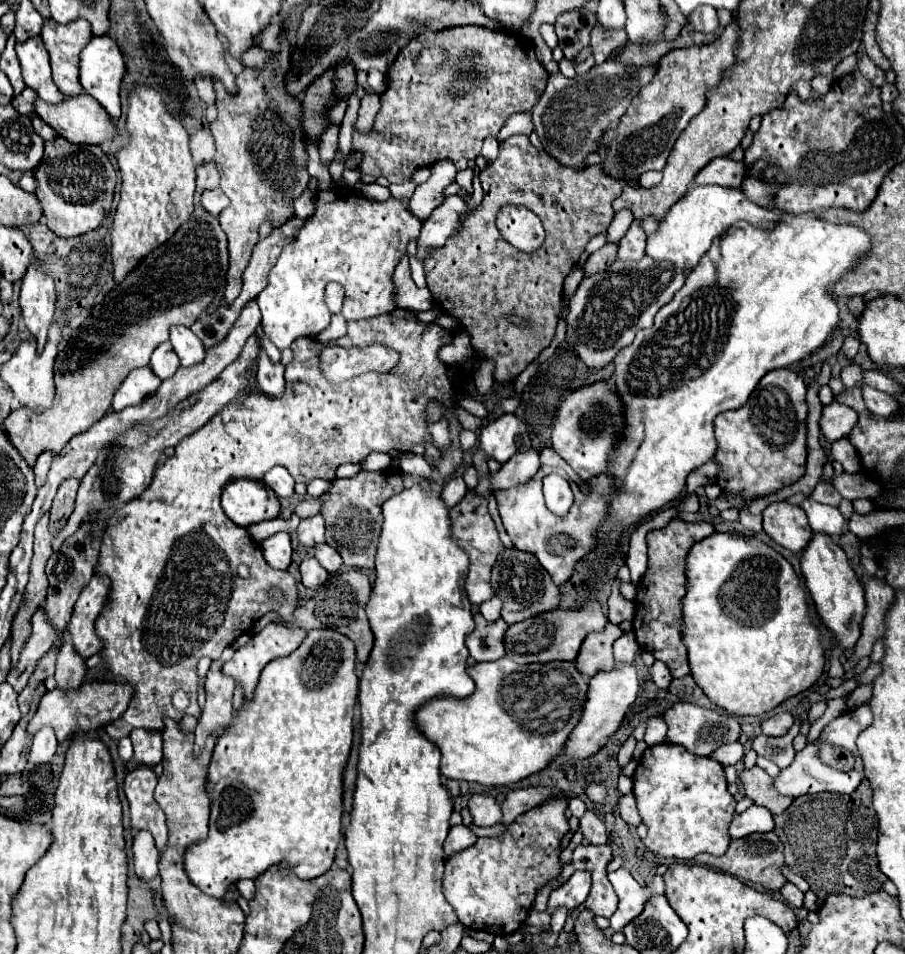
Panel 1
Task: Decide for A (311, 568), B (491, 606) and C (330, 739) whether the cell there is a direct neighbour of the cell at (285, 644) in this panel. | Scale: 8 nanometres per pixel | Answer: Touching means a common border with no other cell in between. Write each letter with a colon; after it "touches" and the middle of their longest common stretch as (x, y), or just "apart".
A: apart
B: apart
C: touches (269, 662)

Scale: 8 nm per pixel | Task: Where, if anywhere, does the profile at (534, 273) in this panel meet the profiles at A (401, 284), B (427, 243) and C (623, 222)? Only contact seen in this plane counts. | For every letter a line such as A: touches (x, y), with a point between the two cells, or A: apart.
A: touches (431, 296)
B: touches (447, 239)
C: touches (610, 222)

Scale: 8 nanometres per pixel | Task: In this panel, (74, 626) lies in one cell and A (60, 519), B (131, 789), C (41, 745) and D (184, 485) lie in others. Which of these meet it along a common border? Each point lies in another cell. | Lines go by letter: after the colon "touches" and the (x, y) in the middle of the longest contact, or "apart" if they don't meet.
A: apart
B: apart
C: apart
D: touches (101, 610)

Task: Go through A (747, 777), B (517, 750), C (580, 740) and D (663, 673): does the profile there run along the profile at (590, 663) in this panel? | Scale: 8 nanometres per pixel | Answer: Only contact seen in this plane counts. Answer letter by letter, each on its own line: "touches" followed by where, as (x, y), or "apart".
A: apart
B: touches (580, 670)
C: touches (601, 670)
D: apart

